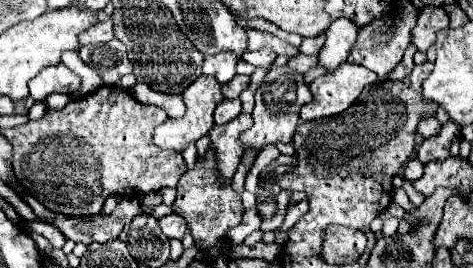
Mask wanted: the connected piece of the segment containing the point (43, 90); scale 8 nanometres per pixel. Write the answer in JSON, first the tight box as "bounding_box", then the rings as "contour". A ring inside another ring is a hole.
{"bounding_box":[28,64,82,100],"contour":[[[64,64],[46,68],[40,72],[40,76],[36,76],[32,82],[28,82],[28,88],[30,88],[34,100],[44,100],[46,96],[50,96],[54,92],[74,94],[80,90],[80,86],[82,86],[82,78],[76,72],[72,72],[70,68],[66,68]]]}

